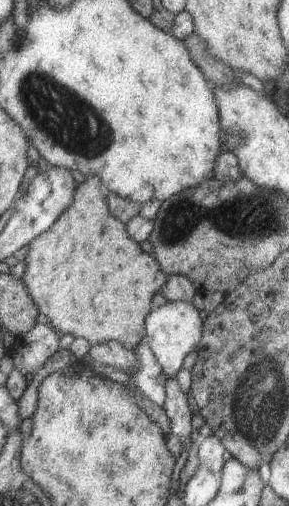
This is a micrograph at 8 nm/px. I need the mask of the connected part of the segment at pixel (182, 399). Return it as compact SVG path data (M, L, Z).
M166 379L165 396L162 407L169 419L170 433L175 435L187 450L191 445L192 414L187 406L186 395L181 391L176 379Z

